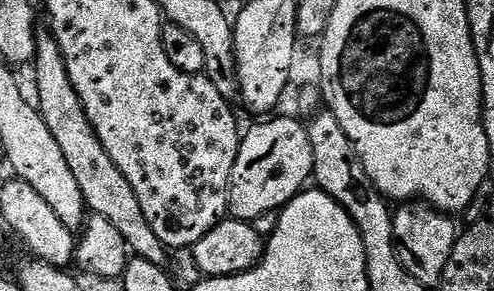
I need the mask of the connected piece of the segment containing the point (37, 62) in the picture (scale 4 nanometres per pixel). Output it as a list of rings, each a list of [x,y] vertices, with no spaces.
[[[44,30],[36,32],[31,64],[33,79],[37,82],[35,106],[40,111],[43,122],[47,124],[47,129],[51,129],[51,137],[55,137],[59,150],[63,152],[67,166],[79,185],[79,193],[83,193],[86,208],[92,214],[107,217],[107,221],[115,225],[116,231],[122,235],[123,241],[136,258],[164,264],[167,249],[163,241],[159,241],[151,225],[147,225],[147,217],[143,217],[139,197],[135,197],[127,177],[123,177],[123,173],[119,173],[119,165],[115,165],[115,161],[107,157],[107,149],[103,149],[103,141],[99,141],[83,109],[83,101],[79,101],[79,93],[75,93],[75,85],[71,85],[71,77],[67,73],[65,58],[57,39],[52,30]]]

